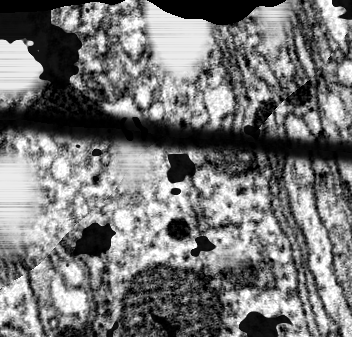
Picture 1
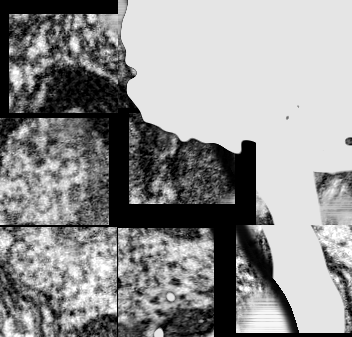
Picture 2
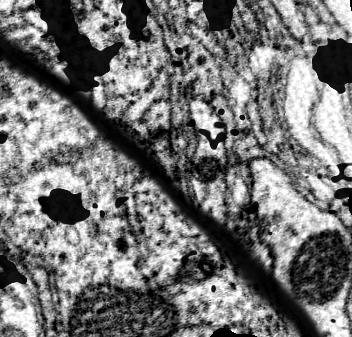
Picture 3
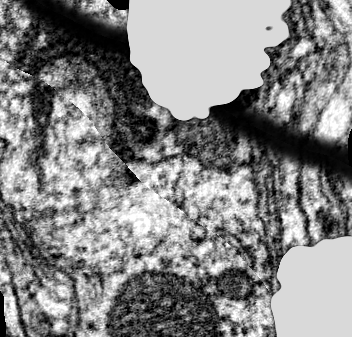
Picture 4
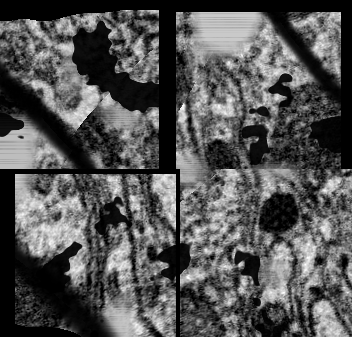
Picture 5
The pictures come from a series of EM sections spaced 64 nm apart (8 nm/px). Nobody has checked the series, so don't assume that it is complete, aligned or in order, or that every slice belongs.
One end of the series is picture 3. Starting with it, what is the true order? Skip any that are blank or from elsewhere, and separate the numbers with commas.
3, 1, 2, 4, 5

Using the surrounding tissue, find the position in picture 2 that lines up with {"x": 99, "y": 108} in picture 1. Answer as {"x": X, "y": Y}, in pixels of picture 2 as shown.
{"x": 117, "y": 81}

